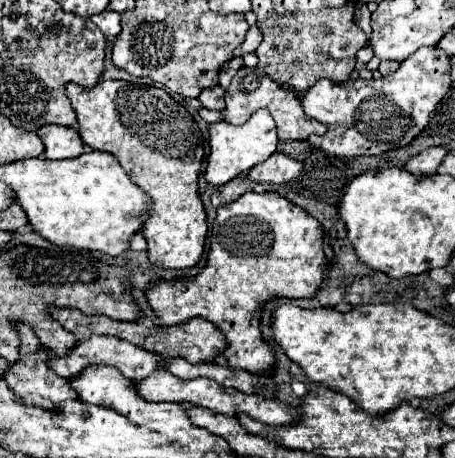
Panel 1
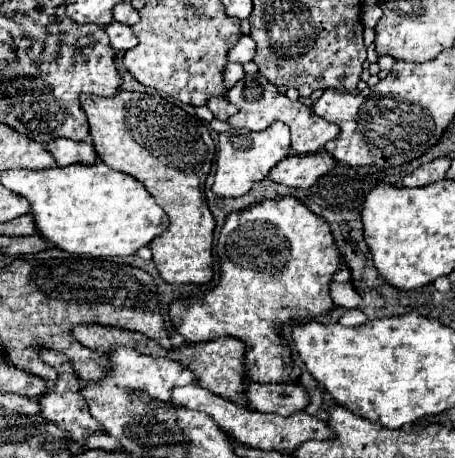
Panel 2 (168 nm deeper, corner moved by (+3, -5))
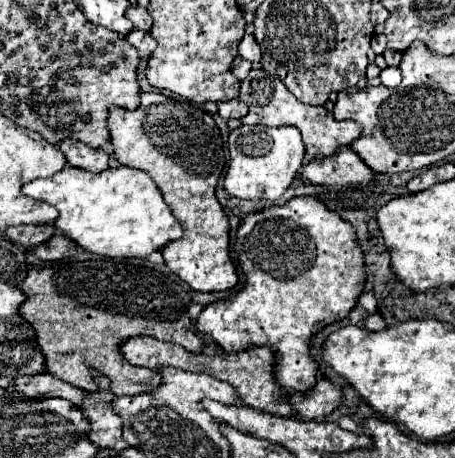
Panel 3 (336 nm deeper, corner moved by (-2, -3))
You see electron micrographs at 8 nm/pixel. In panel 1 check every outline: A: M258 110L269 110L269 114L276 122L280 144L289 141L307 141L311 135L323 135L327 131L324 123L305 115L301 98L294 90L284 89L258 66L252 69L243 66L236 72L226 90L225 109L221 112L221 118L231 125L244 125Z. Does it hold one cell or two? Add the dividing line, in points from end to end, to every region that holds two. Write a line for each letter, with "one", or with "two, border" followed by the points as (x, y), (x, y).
A: one

